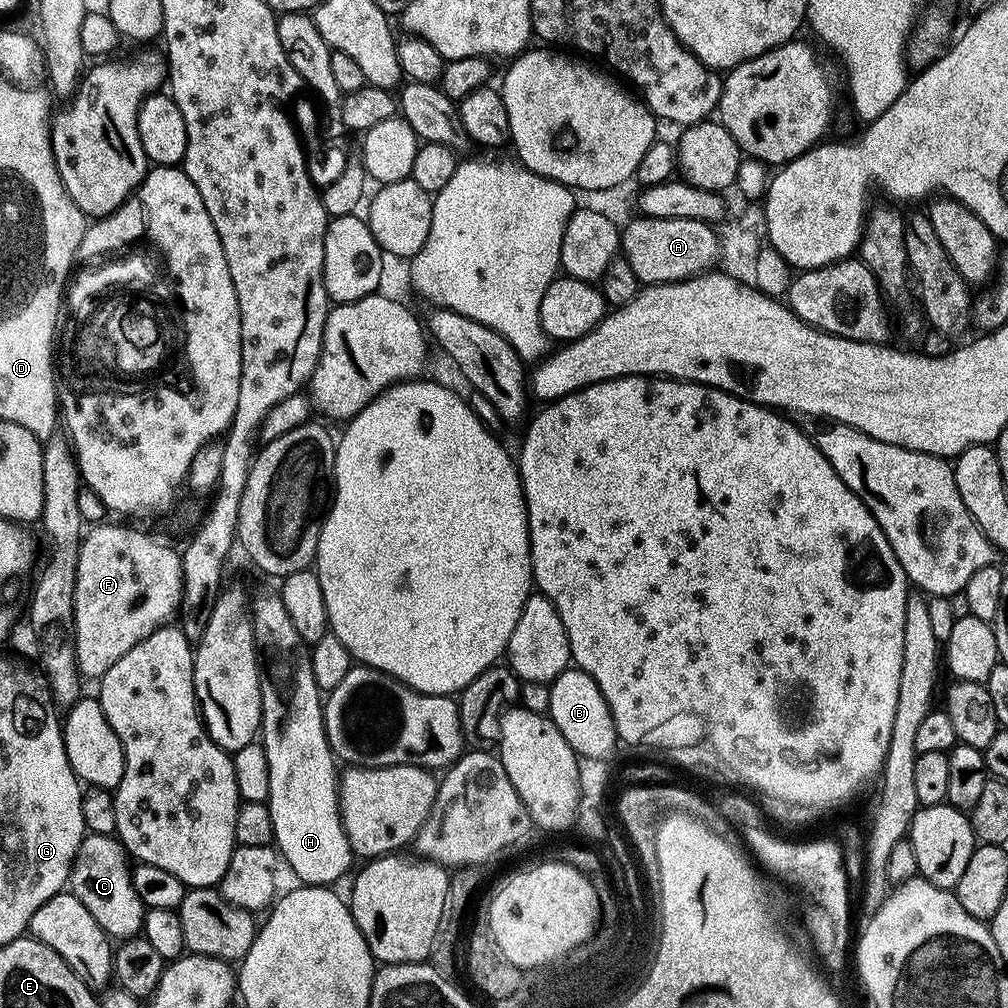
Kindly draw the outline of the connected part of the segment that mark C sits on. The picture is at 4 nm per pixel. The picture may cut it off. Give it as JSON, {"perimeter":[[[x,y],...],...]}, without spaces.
{"perimeter":[[[88,832],[80,849],[76,851],[76,861],[72,863],[70,891],[72,895],[90,910],[94,922],[110,938],[127,940],[129,936],[141,935],[146,911],[138,890],[132,881],[133,865],[124,851],[124,845],[116,836],[103,836]]]}

